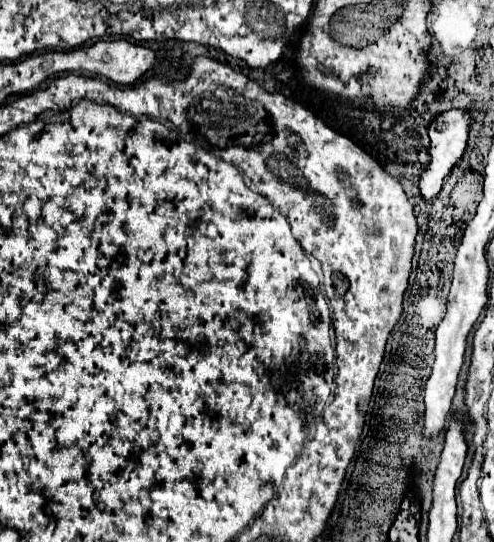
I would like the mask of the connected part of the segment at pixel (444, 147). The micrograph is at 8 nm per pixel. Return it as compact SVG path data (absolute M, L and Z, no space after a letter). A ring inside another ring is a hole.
M448 110L448 112L440 112L428 126L428 136L430 136L430 148L428 148L428 154L430 154L430 162L428 166L424 168L424 172L420 174L420 180L418 180L418 188L420 188L420 194L424 200L430 200L434 198L440 188L442 188L442 180L450 174L452 166L462 158L464 150L466 150L466 142L468 142L468 130L470 130L470 116L462 110Z

